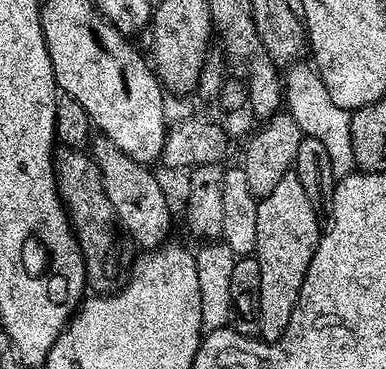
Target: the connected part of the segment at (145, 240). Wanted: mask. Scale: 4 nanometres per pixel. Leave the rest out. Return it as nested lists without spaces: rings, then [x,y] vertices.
[[[102,134],[90,141],[89,155],[97,162],[97,170],[101,170],[101,182],[105,186],[105,194],[109,194],[109,202],[113,202],[118,227],[124,233],[127,231],[140,244],[140,249],[150,250],[164,243],[171,228],[171,208],[158,178],[151,173],[152,169],[129,158],[121,146]]]

